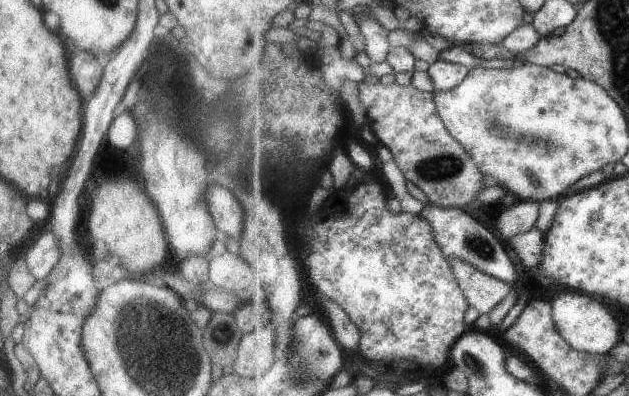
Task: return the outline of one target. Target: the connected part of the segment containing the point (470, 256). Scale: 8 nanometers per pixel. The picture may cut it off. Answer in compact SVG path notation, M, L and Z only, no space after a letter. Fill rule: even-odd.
M436 204L424 206L421 215L424 219L428 219L428 223L432 223L432 227L436 231L436 241L440 243L444 255L448 258L464 259L466 263L472 263L472 267L476 267L476 269L492 275L492 277L498 277L498 279L511 285L518 281L518 271L516 271L516 265L514 265L508 249L494 235L494 231L490 231L476 217L466 213L464 209L438 207Z

